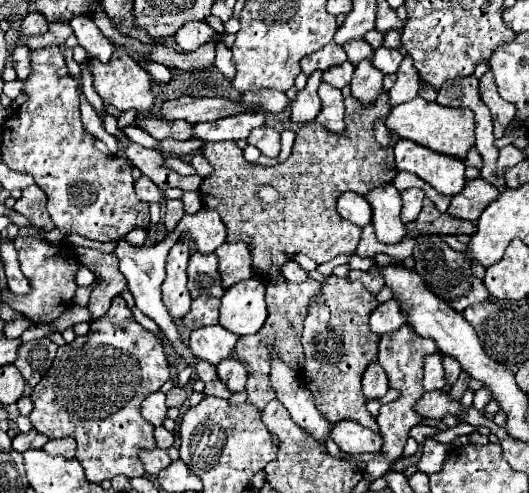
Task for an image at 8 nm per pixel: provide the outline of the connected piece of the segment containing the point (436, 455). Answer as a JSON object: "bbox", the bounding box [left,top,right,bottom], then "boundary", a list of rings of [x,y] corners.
{"bbox":[416,438,450,476],"boundary":[[[428,438],[424,442],[424,448],[422,448],[422,458],[416,464],[418,470],[424,472],[424,474],[428,474],[428,476],[434,474],[434,472],[440,472],[442,466],[444,466],[444,460],[448,456],[448,450],[450,450],[448,444],[440,444],[440,442]]]}

